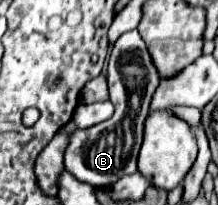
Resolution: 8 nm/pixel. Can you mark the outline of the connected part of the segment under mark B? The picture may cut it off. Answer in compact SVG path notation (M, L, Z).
M128 31L118 37L108 59L108 89L110 101L116 107L116 113L94 127L76 129L68 133L68 145L64 151L64 167L76 179L90 183L92 187L104 187L136 171L136 159L142 143L144 119L150 111L150 99L160 83L158 69L152 63L152 57L138 35L138 31Z

